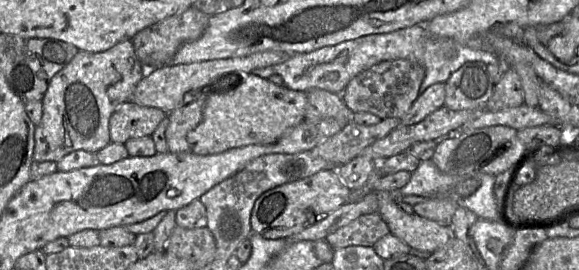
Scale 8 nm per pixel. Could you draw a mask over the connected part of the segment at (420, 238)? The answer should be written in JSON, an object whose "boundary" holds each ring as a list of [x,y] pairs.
{"boundary":[[[377,192],[379,214],[387,223],[390,233],[406,243],[412,250],[433,253],[443,247],[453,236],[451,226],[443,226],[417,214],[404,212],[394,195]]]}

